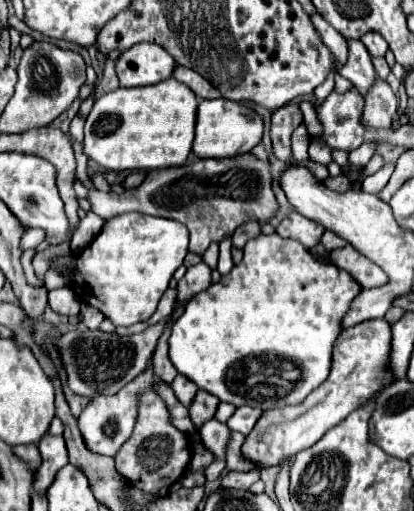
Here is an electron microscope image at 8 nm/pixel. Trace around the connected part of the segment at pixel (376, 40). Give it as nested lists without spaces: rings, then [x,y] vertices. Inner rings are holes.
[[[364,34],[362,36],[362,44],[370,52],[370,56],[384,56],[388,52],[386,40],[380,34]]]

